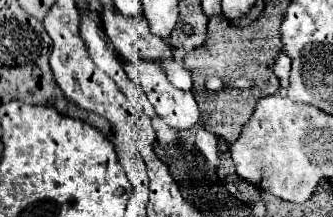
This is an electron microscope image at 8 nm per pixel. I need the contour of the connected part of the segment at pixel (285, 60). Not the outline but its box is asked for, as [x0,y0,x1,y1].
[275,53,291,85]

